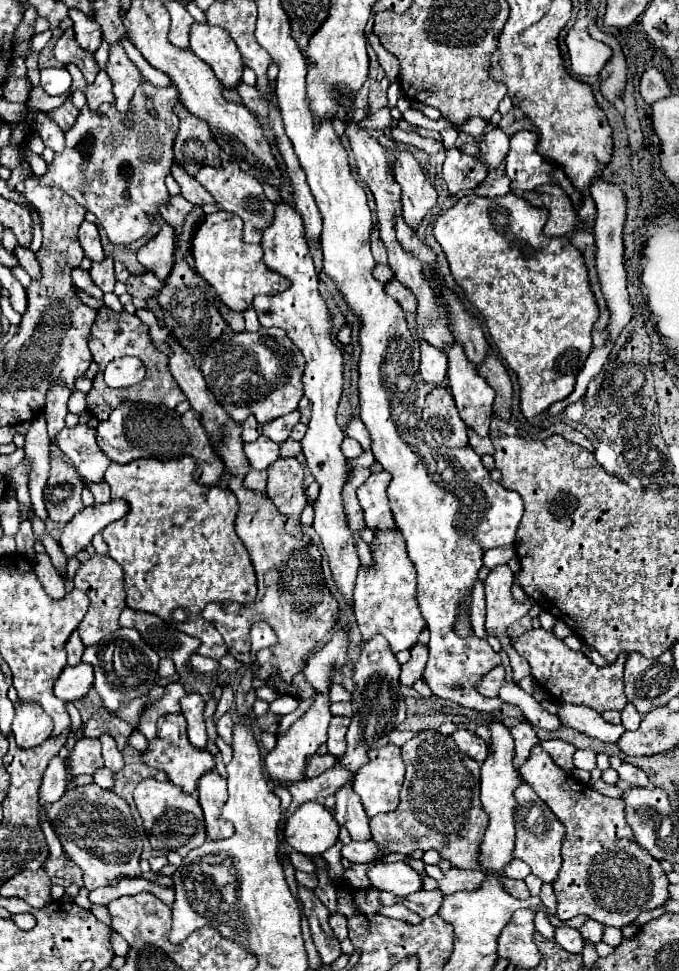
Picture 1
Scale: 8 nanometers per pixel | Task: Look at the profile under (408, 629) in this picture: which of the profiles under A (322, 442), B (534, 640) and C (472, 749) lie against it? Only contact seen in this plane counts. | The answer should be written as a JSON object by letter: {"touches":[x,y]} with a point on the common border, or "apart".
{"A":{"touches":[355,584]},"B":"apart","C":"apart"}

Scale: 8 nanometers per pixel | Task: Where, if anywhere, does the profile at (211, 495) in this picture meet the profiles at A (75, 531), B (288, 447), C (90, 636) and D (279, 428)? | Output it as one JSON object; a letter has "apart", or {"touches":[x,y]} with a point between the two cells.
{"A":{"touches":[120,517]},"B":"apart","C":{"touches":[122,576]},"D":"apart"}

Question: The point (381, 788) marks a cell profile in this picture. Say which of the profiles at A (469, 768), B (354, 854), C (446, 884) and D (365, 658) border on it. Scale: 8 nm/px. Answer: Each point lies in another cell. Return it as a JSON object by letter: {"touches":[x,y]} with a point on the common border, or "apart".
{"A":{"touches":[399,790]},"B":"apart","C":"apart","D":{"touches":[368,758]}}

